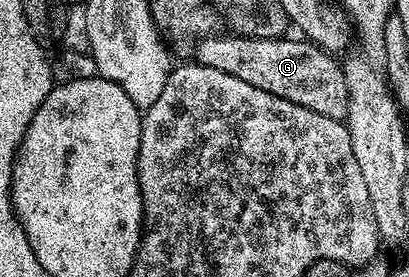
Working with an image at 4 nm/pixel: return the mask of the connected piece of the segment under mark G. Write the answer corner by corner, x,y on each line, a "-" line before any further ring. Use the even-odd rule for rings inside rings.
208,35
194,46
194,60
205,67
213,67
213,71
225,71
225,75
233,75
250,83
252,87
261,87
261,91
269,91
281,99
289,99
289,103
297,103
301,107
309,107
309,111
317,111
321,115
329,115
329,119
343,121
349,111
349,87
345,87
343,66
332,54
326,53
318,45
312,45
306,39
287,41
288,39
257,39
256,37
236,37
226,35

